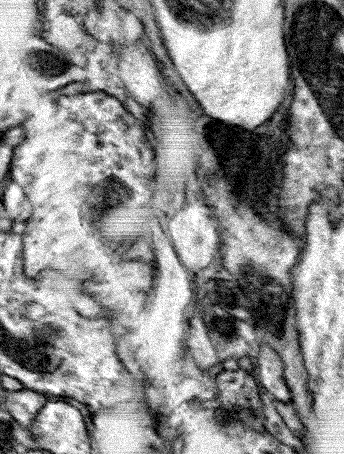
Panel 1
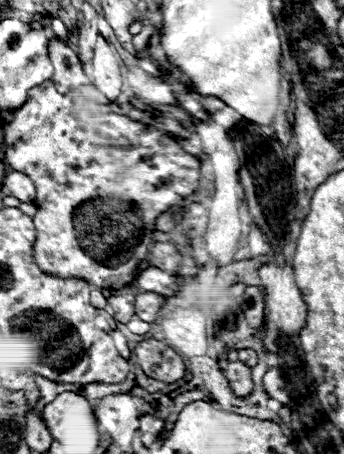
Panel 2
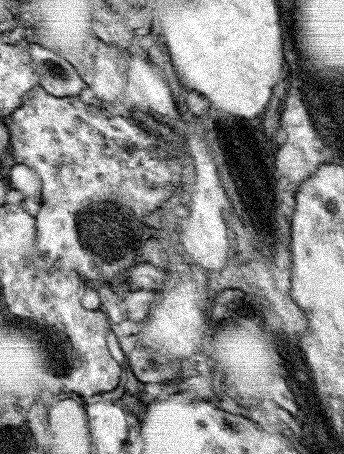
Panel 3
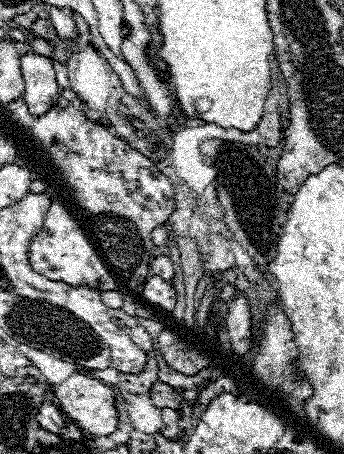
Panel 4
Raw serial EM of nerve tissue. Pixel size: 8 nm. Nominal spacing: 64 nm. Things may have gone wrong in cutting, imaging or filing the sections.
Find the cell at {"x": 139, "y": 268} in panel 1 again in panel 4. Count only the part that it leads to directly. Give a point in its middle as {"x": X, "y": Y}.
{"x": 154, "y": 290}

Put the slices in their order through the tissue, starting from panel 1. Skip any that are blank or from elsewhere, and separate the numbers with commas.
1, 3, 2, 4

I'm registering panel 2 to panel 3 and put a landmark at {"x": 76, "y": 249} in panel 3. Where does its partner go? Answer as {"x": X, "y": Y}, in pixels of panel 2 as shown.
{"x": 78, "y": 251}

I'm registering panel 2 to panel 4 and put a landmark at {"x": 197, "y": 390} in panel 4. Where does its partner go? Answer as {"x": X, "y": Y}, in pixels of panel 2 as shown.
{"x": 174, "y": 396}

